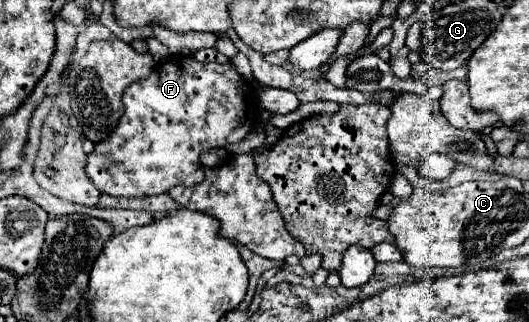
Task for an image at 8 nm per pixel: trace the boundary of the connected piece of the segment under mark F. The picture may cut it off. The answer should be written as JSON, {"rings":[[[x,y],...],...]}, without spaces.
{"rings":[[[172,55],[148,79],[128,85],[122,103],[126,111],[120,125],[86,163],[92,183],[112,197],[150,197],[176,185],[198,185],[204,179],[200,153],[242,141],[256,121],[248,83],[230,63],[200,63],[184,55]]]}

